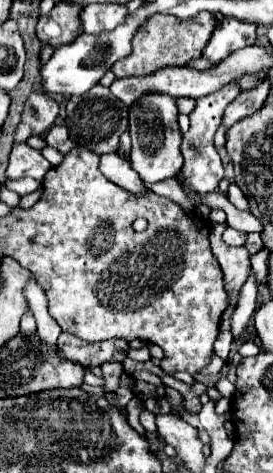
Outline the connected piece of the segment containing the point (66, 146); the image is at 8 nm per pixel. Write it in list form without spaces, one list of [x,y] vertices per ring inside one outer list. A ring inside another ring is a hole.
[[[57,124],[57,126],[53,126],[47,134],[45,134],[45,142],[47,142],[47,146],[53,146],[55,150],[59,150],[59,154],[67,154],[75,144],[69,140],[69,132],[65,130],[65,126],[61,126],[61,124]]]

